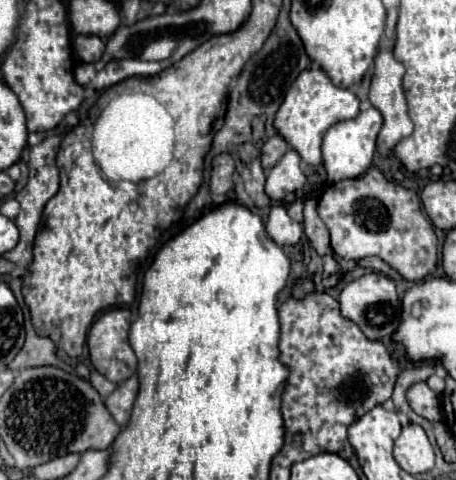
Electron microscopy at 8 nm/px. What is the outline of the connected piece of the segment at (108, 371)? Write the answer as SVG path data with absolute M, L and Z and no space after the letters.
M117 308L117 310L109 310L103 316L99 316L99 320L91 326L89 330L89 338L87 338L87 346L89 346L89 356L95 370L101 372L107 380L111 382L123 382L129 376L135 374L137 368L137 358L129 346L127 340L127 330L129 330L129 318L131 312L125 308Z

